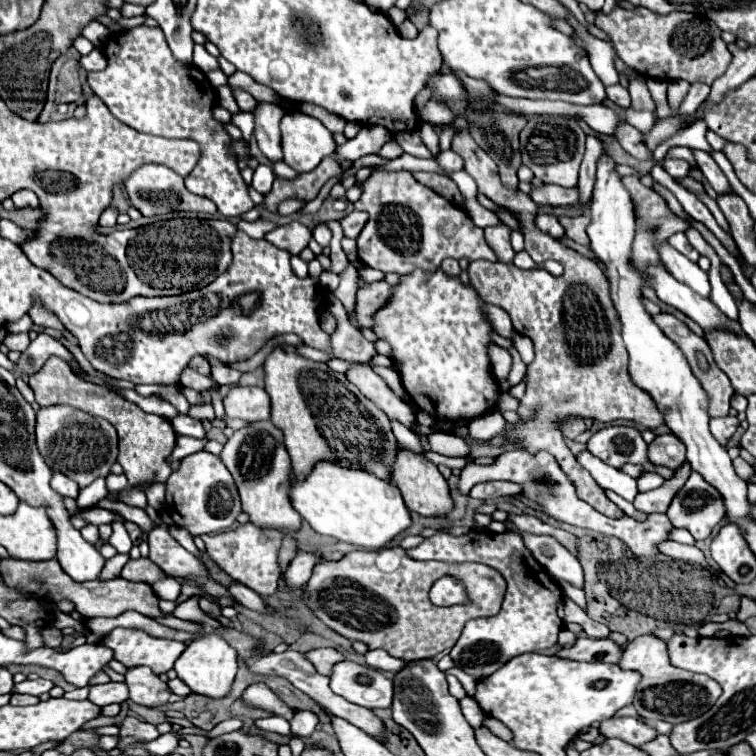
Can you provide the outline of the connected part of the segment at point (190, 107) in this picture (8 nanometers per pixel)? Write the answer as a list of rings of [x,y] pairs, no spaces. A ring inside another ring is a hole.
[[[133,27],[123,33],[113,33],[109,39],[101,45],[103,55],[107,57],[107,67],[97,73],[87,73],[87,83],[107,107],[109,111],[121,121],[127,123],[131,129],[137,129],[139,133],[151,133],[157,137],[167,139],[193,139],[201,147],[201,157],[197,167],[185,177],[185,185],[191,193],[209,197],[221,215],[225,217],[239,217],[255,207],[255,203],[249,197],[247,183],[243,181],[239,167],[237,167],[237,155],[231,151],[231,135],[225,131],[225,125],[213,117],[213,107],[217,105],[217,91],[209,83],[203,71],[199,71],[195,65],[177,63],[173,59],[173,53],[169,51],[169,45],[165,43],[163,31],[159,27]]]

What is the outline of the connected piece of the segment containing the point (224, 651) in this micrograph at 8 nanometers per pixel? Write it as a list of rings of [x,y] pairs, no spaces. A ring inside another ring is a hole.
[[[203,627],[195,631],[195,639],[187,643],[187,649],[181,653],[173,669],[177,671],[177,677],[191,687],[193,693],[221,699],[231,691],[231,683],[237,673],[237,651],[221,635],[215,635],[211,629]]]

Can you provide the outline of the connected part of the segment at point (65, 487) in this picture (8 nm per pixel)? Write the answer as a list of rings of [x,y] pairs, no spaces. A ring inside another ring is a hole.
[[[55,473],[53,475],[53,479],[51,479],[51,487],[55,489],[55,491],[59,491],[61,495],[65,495],[65,497],[71,497],[71,499],[77,499],[77,495],[79,495],[79,487],[77,487],[77,483],[73,483],[69,477],[65,477],[63,473]]]

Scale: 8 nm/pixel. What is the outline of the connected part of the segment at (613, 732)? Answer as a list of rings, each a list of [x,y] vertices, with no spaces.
[[[611,717],[599,725],[599,733],[607,739],[621,739],[635,747],[657,737],[657,731],[651,725],[641,723],[635,717]]]

